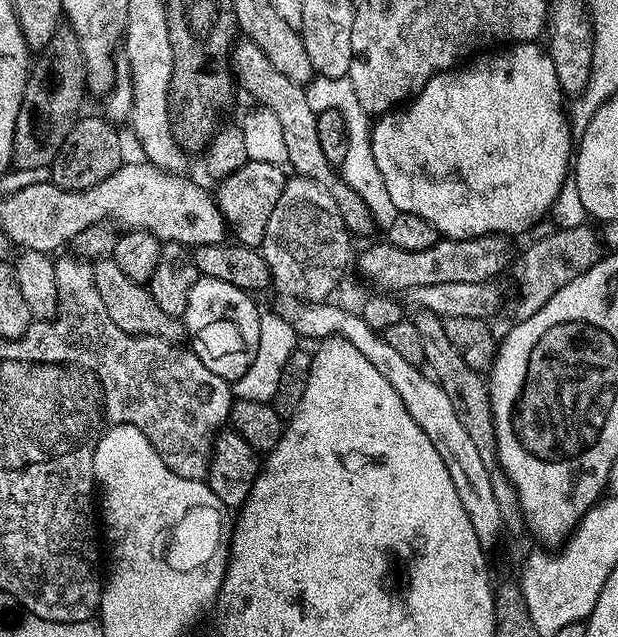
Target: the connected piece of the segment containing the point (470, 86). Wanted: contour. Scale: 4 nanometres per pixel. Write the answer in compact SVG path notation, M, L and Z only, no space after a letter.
M537 42L516 43L493 53L483 54L478 57L483 59L475 58L457 69L437 72L424 84L412 101L373 120L370 128L372 156L375 158L376 168L380 169L380 174L384 177L385 188L392 196L392 202L398 212L416 213L416 217L432 221L439 236L448 239L471 239L481 235L515 237L514 235L528 232L530 227L549 216L550 207L556 201L556 193L560 193L560 185L568 177L572 167L572 139L570 143L572 128L568 122L567 112L565 110L562 112L564 92L556 77L556 65L552 65L549 50L545 46L538 46Z

